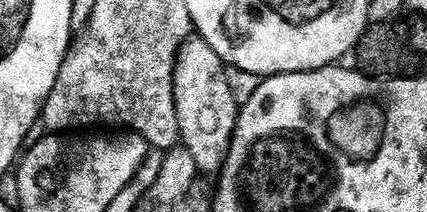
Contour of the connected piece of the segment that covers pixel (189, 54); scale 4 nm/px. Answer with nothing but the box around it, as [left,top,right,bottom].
[173,35,239,174]

